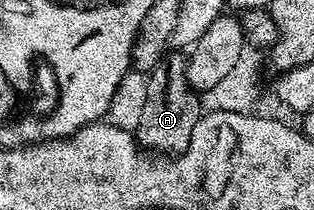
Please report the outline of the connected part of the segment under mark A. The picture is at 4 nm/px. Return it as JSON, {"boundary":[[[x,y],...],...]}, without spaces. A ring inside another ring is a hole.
{"boundary":[[[169,51],[161,62],[148,74],[145,85],[145,102],[141,105],[141,114],[137,117],[135,138],[138,146],[158,155],[176,155],[182,153],[191,143],[191,131],[200,119],[203,106],[196,89],[188,83],[186,54],[181,51]]]}

